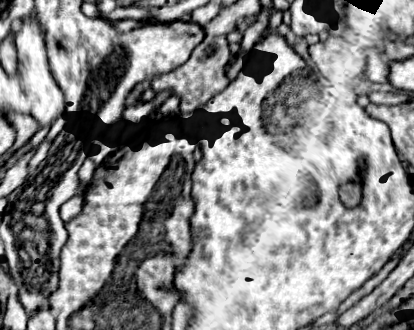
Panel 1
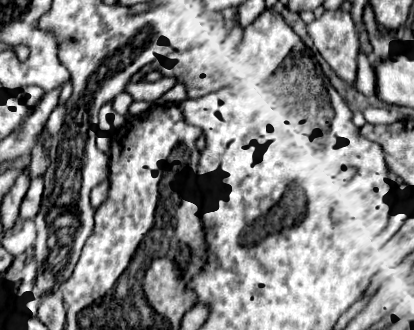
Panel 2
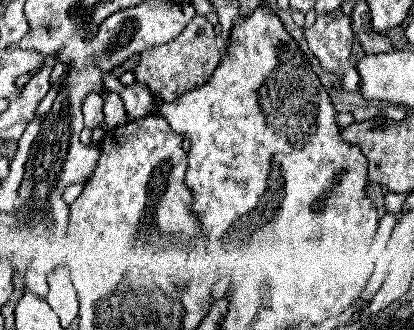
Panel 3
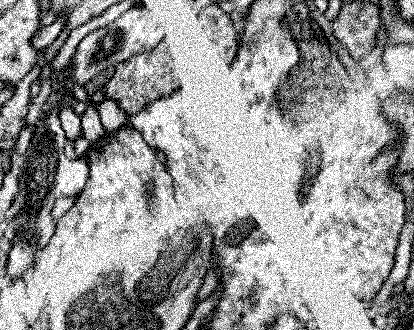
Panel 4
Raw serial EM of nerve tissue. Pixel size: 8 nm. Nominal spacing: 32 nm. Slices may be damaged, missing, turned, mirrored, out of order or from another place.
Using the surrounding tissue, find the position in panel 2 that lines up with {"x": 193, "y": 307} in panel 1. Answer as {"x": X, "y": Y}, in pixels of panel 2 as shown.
{"x": 199, "y": 313}

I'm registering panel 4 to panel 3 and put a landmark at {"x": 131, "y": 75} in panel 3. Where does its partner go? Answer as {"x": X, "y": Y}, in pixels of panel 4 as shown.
{"x": 105, "y": 89}

